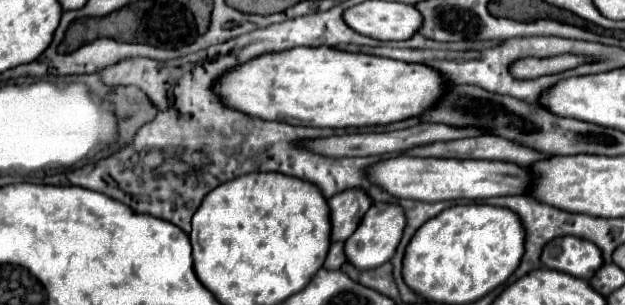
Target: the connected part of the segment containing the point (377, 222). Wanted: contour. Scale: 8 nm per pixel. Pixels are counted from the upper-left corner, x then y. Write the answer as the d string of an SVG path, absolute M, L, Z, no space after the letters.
M394 202L372 204L370 210L366 212L366 216L362 218L360 226L356 228L356 232L346 240L346 248L344 248L346 258L362 270L382 266L384 262L388 262L394 256L396 246L400 244L404 226L406 226L406 216L404 216L404 210L400 204L394 204Z

